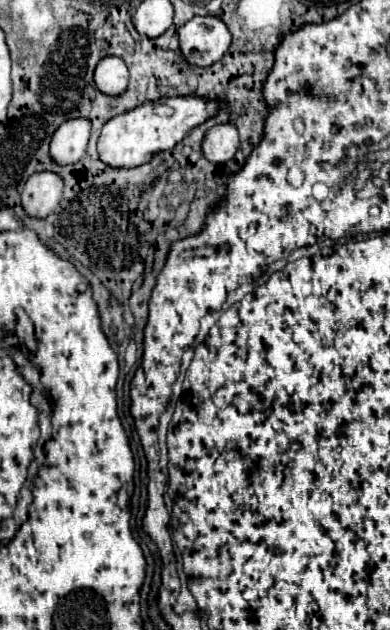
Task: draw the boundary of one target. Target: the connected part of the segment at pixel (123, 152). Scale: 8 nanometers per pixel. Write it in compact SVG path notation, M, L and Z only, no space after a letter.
M178 96L178 98L160 98L148 102L108 120L98 138L98 158L112 168L136 168L150 162L158 152L174 148L194 126L202 124L218 110L218 100L198 98L198 96Z

